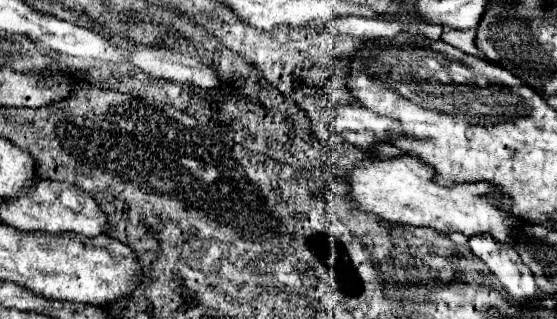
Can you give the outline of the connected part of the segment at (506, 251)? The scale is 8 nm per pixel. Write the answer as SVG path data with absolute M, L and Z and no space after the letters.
M470 236L470 250L482 258L490 272L500 280L504 290L516 300L534 300L538 296L538 286L530 268L522 262L518 252L508 244L498 244L492 236Z

